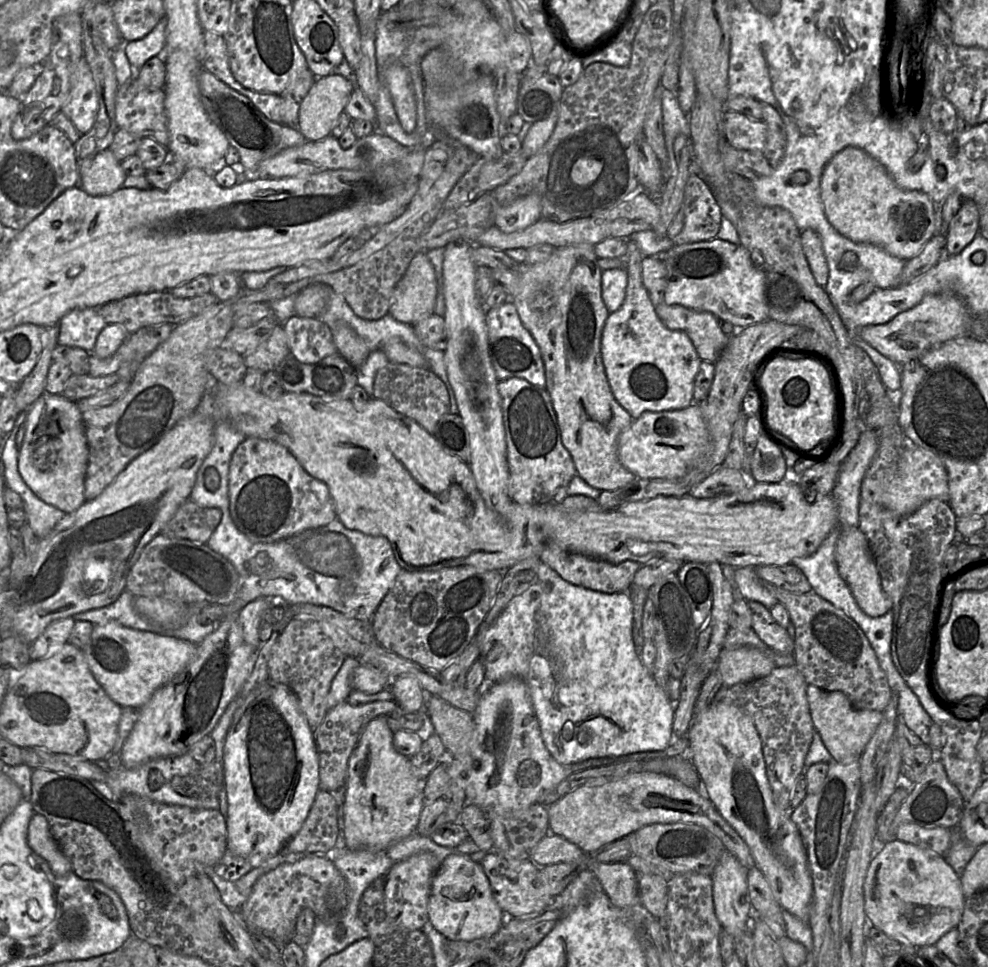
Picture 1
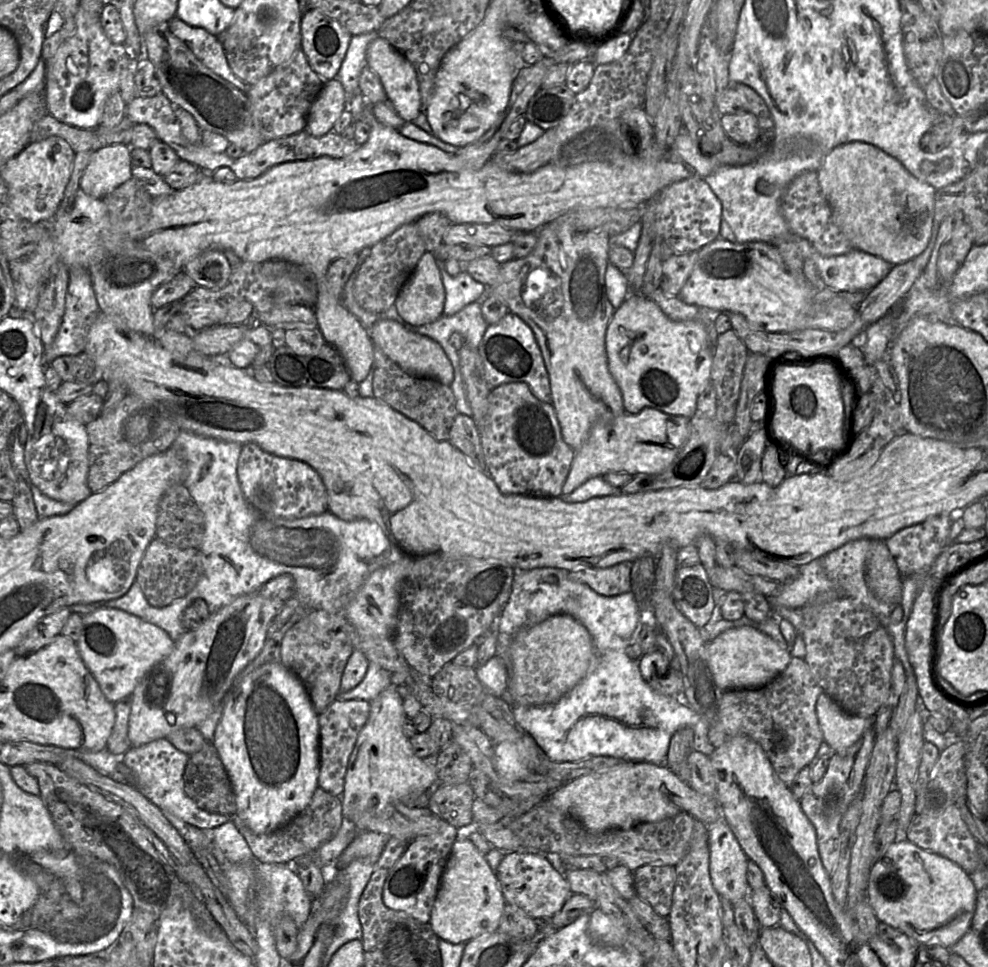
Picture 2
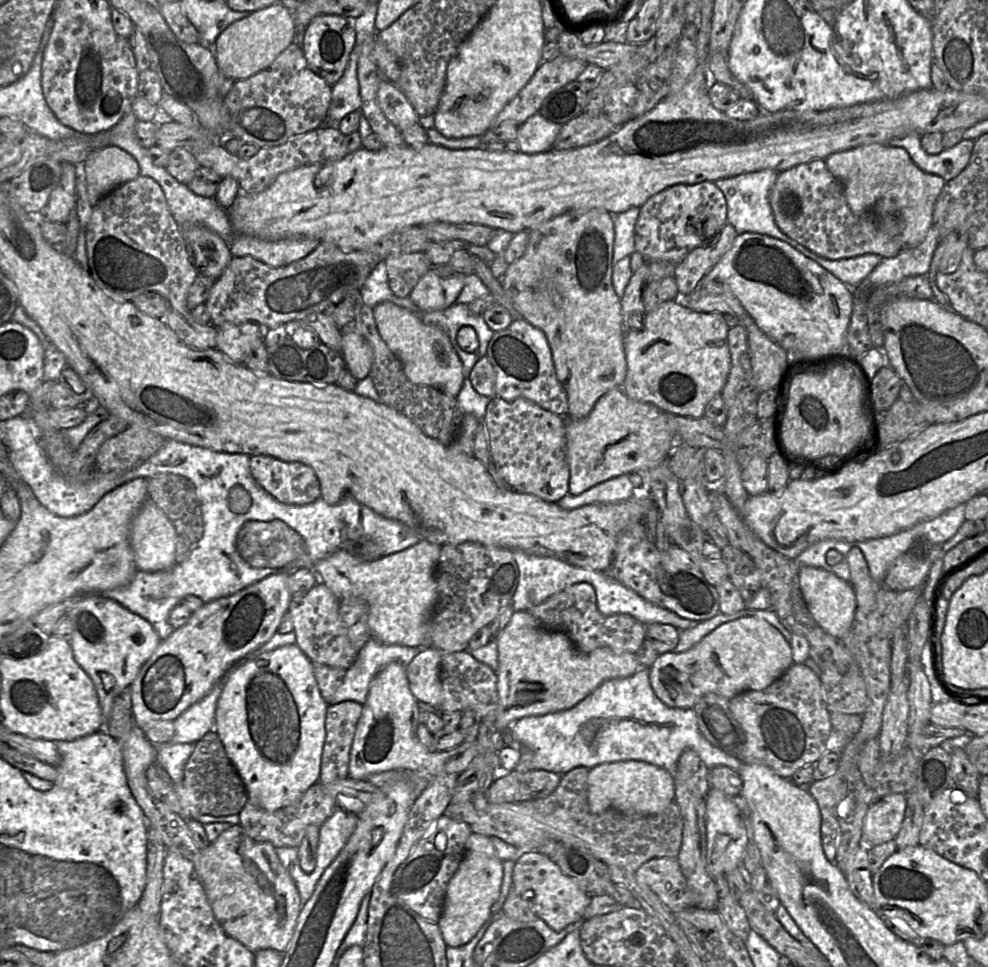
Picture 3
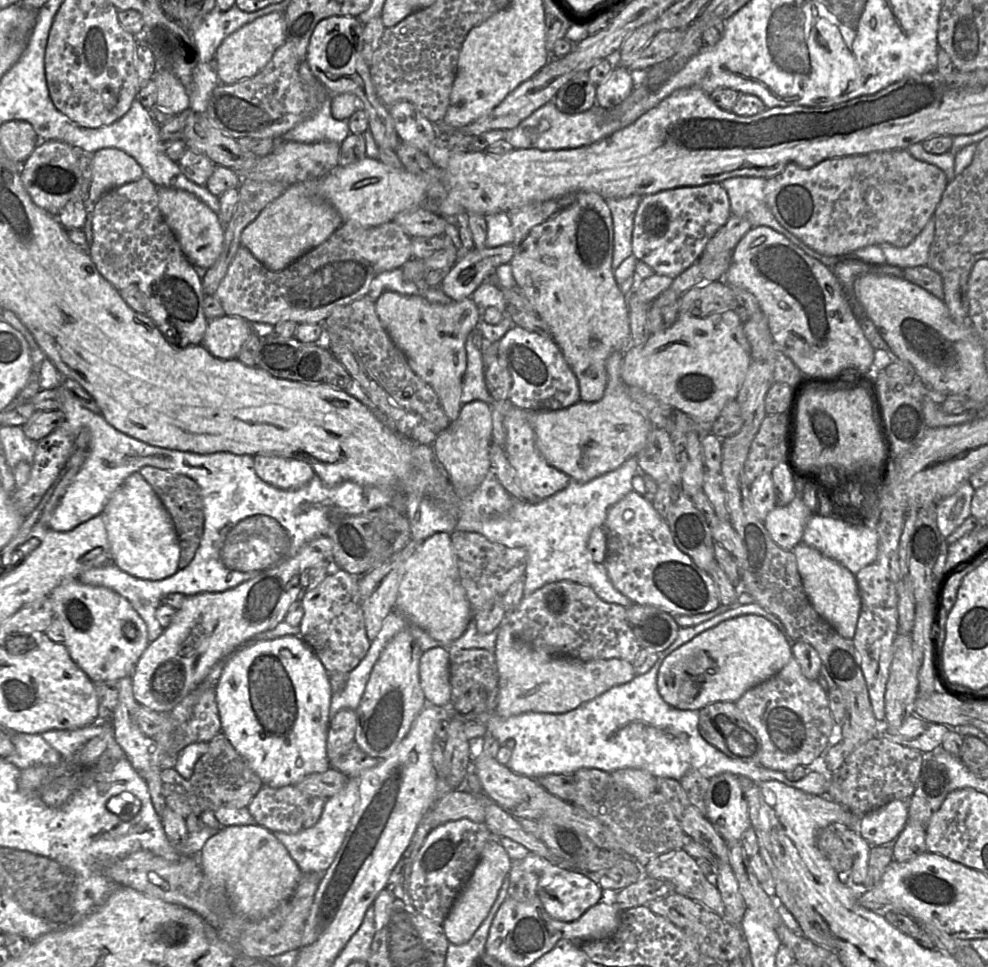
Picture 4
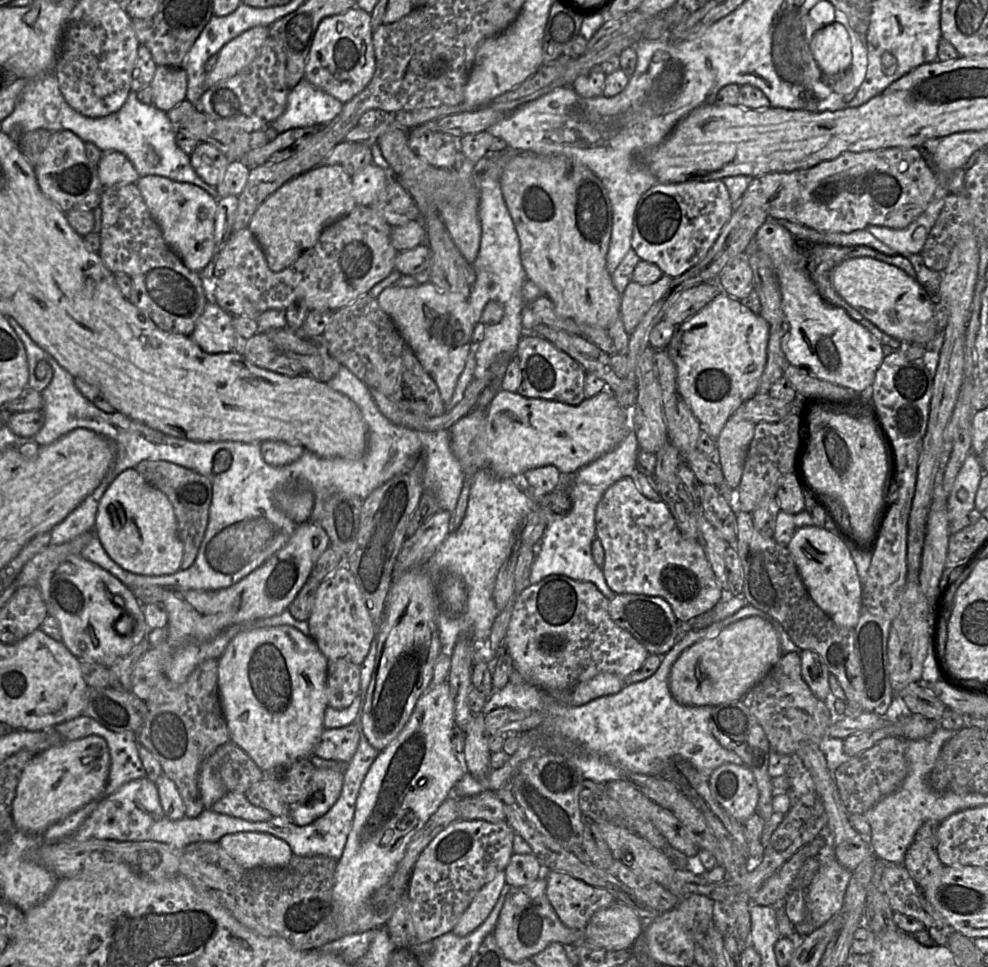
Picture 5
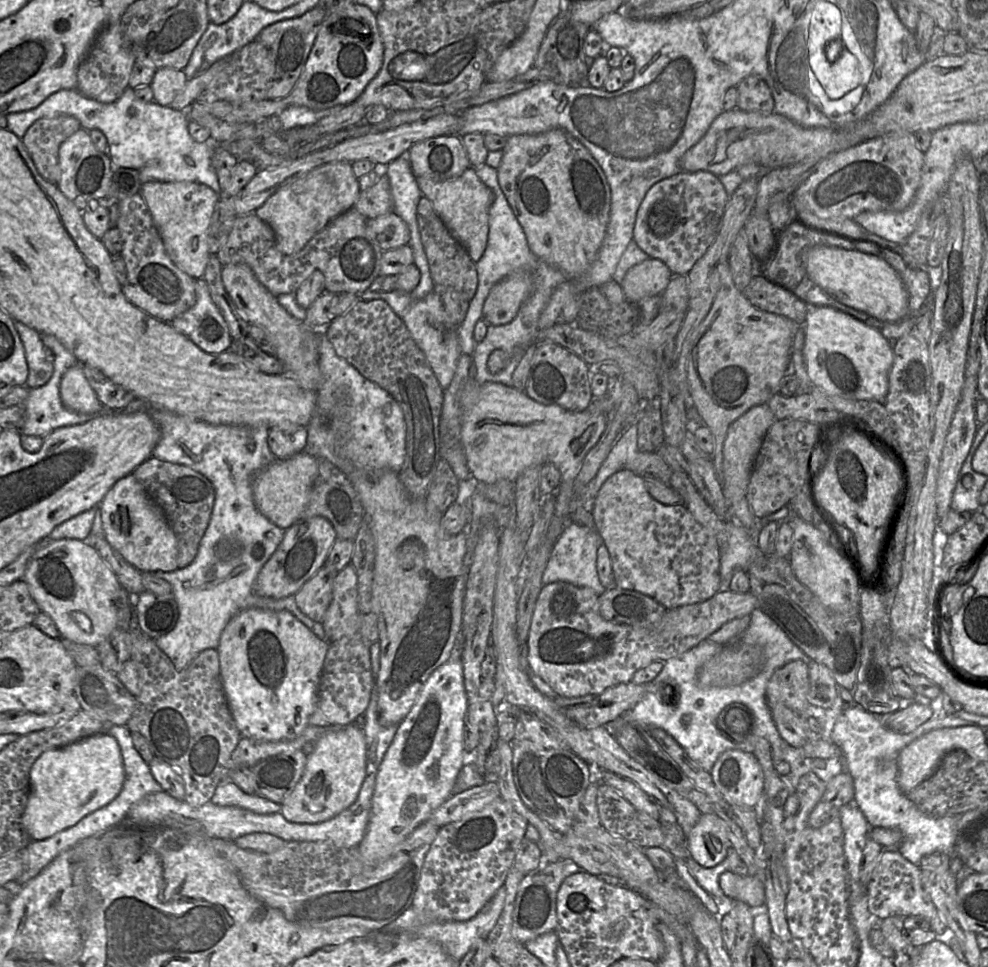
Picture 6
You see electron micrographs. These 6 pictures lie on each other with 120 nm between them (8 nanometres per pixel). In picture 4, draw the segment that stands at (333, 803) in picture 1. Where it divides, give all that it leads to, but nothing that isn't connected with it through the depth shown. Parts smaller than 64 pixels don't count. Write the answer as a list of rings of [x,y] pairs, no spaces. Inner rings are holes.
[[[263,786],[247,809],[255,824],[270,832],[295,834],[303,829],[310,799],[296,786],[273,788]]]

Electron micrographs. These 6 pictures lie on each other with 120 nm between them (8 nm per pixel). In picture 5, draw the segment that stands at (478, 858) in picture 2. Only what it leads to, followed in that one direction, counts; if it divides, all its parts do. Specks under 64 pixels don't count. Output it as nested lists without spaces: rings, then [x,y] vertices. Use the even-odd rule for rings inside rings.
[[[500,871],[478,891],[451,932],[462,937],[479,927],[493,910],[505,886],[505,871]]]

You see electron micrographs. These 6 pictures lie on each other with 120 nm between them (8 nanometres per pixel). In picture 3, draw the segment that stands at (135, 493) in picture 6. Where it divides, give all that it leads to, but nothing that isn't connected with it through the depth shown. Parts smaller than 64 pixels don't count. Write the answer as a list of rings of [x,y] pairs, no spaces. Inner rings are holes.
[[[150,498],[146,499],[132,521],[130,544],[139,571],[159,572],[176,564],[175,529]]]

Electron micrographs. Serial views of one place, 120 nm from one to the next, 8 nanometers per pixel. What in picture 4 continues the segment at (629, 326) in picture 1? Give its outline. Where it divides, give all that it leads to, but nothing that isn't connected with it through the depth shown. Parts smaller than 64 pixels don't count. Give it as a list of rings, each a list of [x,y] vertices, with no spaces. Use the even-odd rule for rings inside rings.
[[[734,310],[705,317],[678,313],[676,321],[669,328],[651,334],[643,345],[630,345],[625,350],[621,367],[623,382],[627,386],[643,389],[663,403],[691,416],[699,424],[712,425],[724,405],[736,398],[750,364],[751,350],[743,327]]]

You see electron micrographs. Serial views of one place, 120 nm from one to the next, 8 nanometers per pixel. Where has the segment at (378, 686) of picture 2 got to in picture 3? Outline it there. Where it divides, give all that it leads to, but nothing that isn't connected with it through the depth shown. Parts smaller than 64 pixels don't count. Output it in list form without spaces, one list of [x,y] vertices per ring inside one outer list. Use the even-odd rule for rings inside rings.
[[[371,637],[347,669],[343,682],[329,705],[344,701],[355,701],[363,705],[367,700],[370,684],[379,671],[392,662],[398,662],[406,667],[422,649],[384,644]]]

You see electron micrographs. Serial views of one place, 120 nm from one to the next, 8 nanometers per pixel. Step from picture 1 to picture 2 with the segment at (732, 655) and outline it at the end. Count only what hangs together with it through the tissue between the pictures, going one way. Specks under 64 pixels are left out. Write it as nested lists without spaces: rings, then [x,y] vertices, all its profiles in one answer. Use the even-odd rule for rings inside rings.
[[[751,626],[725,630],[706,646],[711,675],[722,690],[755,689],[772,681],[789,664],[790,649],[781,648],[771,637]]]

